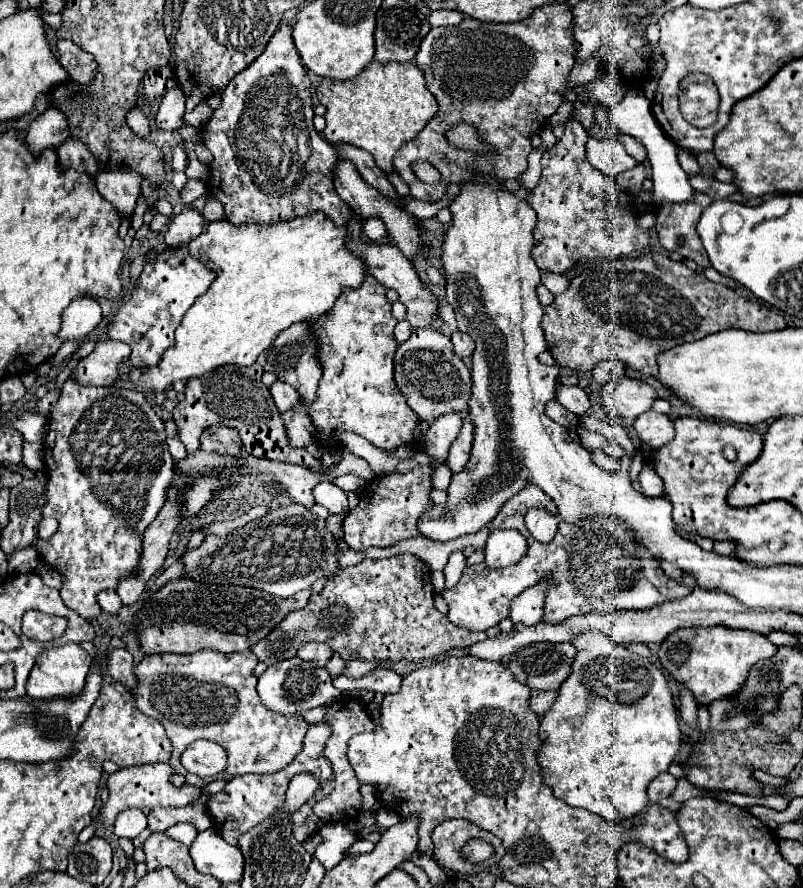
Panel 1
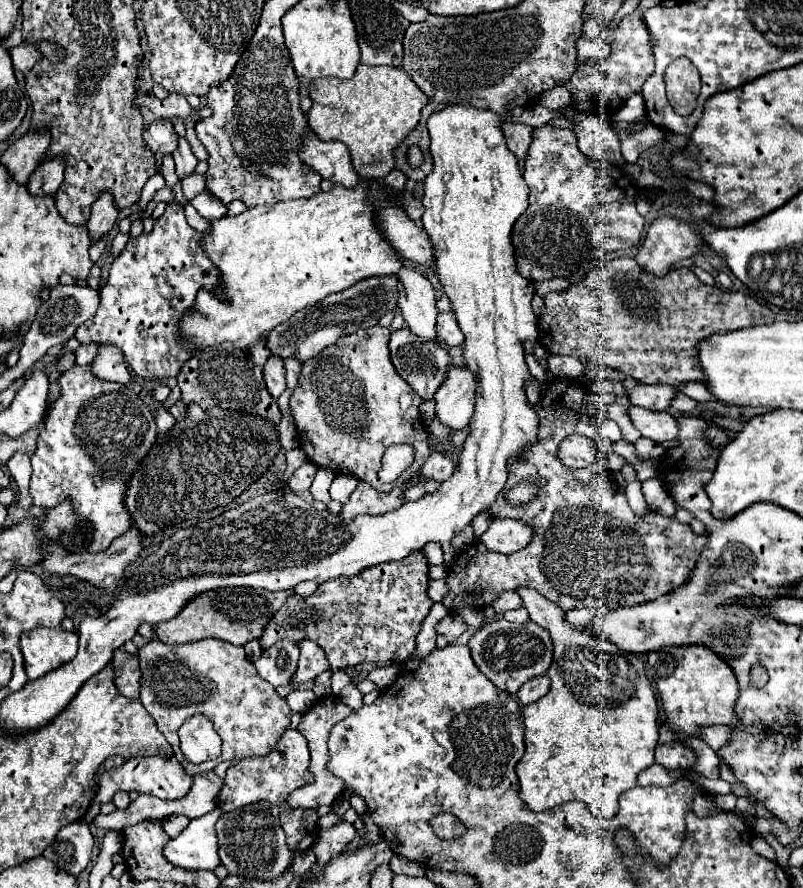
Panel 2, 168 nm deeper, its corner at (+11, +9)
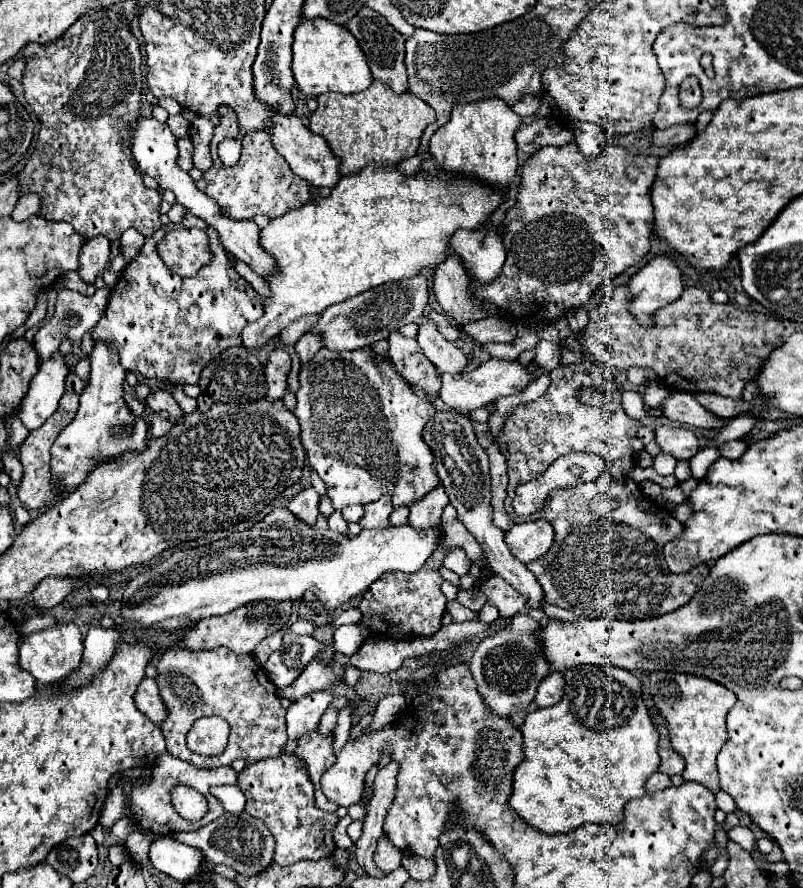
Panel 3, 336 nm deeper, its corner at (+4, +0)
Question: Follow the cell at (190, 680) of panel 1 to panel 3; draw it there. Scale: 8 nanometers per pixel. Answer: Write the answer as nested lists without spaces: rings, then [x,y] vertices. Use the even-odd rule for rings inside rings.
[[[178,647],[168,649],[156,669],[164,669],[156,677],[156,683],[168,707],[168,719],[160,725],[160,729],[170,755],[190,761],[202,769],[232,765],[234,759],[250,757],[250,761],[262,761],[280,755],[284,743],[288,741],[284,721],[286,709],[280,705],[276,687],[252,655],[236,655],[226,647],[212,651],[190,651]],[[208,715],[218,715],[232,727],[232,759],[202,759],[186,747],[186,733],[192,723]]]

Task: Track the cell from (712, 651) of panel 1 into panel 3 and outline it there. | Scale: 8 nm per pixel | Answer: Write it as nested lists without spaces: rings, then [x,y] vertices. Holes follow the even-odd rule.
[[[674,671],[650,673],[650,695],[656,709],[666,719],[672,749],[684,759],[686,767],[682,779],[696,781],[712,789],[712,793],[718,793],[720,785],[718,785],[718,771],[716,771],[716,755],[728,741],[726,713],[734,707],[736,695],[710,679],[682,675]]]

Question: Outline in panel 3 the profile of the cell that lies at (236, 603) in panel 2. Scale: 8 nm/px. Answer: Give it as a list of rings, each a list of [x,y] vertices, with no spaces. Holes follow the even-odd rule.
[[[260,601],[260,603],[248,603],[244,607],[238,607],[236,611],[230,611],[226,615],[200,619],[198,625],[186,633],[184,647],[192,651],[202,649],[216,649],[216,647],[228,647],[234,653],[252,653],[254,647],[266,639],[268,635],[280,631],[292,615],[292,601]]]

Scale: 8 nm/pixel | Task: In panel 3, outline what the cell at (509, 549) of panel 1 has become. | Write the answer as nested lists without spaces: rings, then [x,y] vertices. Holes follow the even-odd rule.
[[[546,519],[538,521],[526,521],[520,525],[514,525],[506,533],[506,543],[512,555],[522,561],[530,563],[534,559],[540,559],[546,555],[554,543],[554,529]]]

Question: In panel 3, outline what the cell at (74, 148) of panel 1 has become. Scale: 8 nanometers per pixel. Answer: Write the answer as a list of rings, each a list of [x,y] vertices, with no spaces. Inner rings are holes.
[[[22,195],[20,199],[18,199],[18,203],[16,203],[16,207],[14,207],[14,211],[12,211],[12,219],[14,221],[26,221],[28,217],[32,217],[32,215],[36,215],[40,211],[40,199],[38,199],[38,195]]]

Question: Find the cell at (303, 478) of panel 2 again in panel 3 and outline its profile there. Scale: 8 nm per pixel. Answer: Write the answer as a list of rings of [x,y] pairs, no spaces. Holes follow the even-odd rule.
[[[308,487],[308,489],[300,491],[288,503],[288,511],[292,515],[296,515],[296,519],[300,519],[302,523],[314,525],[316,523],[316,517],[318,517],[318,501],[320,501],[320,495],[312,487]]]

